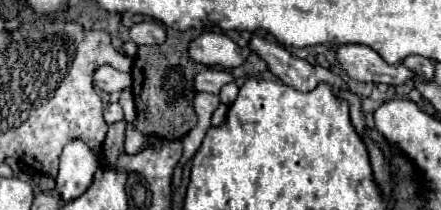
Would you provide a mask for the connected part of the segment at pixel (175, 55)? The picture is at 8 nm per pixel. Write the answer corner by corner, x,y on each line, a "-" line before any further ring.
167,28
167,40
161,46
139,46
133,60
133,96
135,96
135,120
133,126
143,132
163,140
181,140
195,124
197,114
193,110
195,98
195,76
205,70
201,64
191,60
189,44
199,36
199,30
177,32

